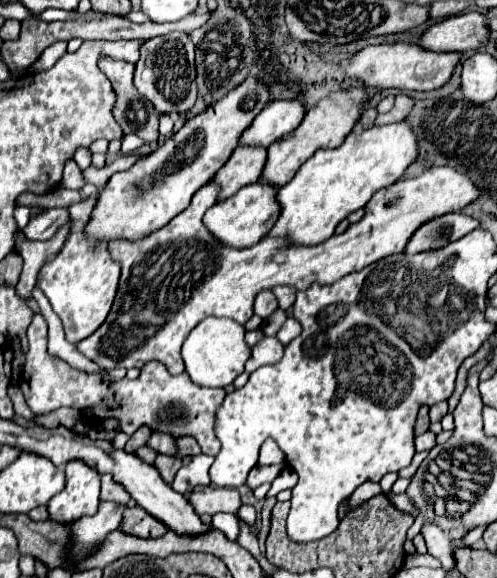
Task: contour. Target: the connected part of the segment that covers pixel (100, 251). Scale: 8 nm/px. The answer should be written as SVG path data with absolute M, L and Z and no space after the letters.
M82 230L72 232L62 252L44 264L38 274L38 286L48 298L52 310L62 320L66 340L78 344L80 340L94 334L106 320L120 280L120 264L110 258L106 242L90 242Z

